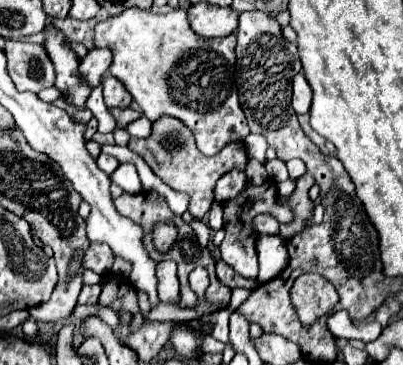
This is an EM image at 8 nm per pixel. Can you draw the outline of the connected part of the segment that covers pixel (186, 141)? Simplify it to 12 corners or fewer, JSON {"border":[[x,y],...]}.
{"border":[[162,117],[128,147],[204,219],[214,185],[246,167],[246,147],[198,151],[182,121]]}

